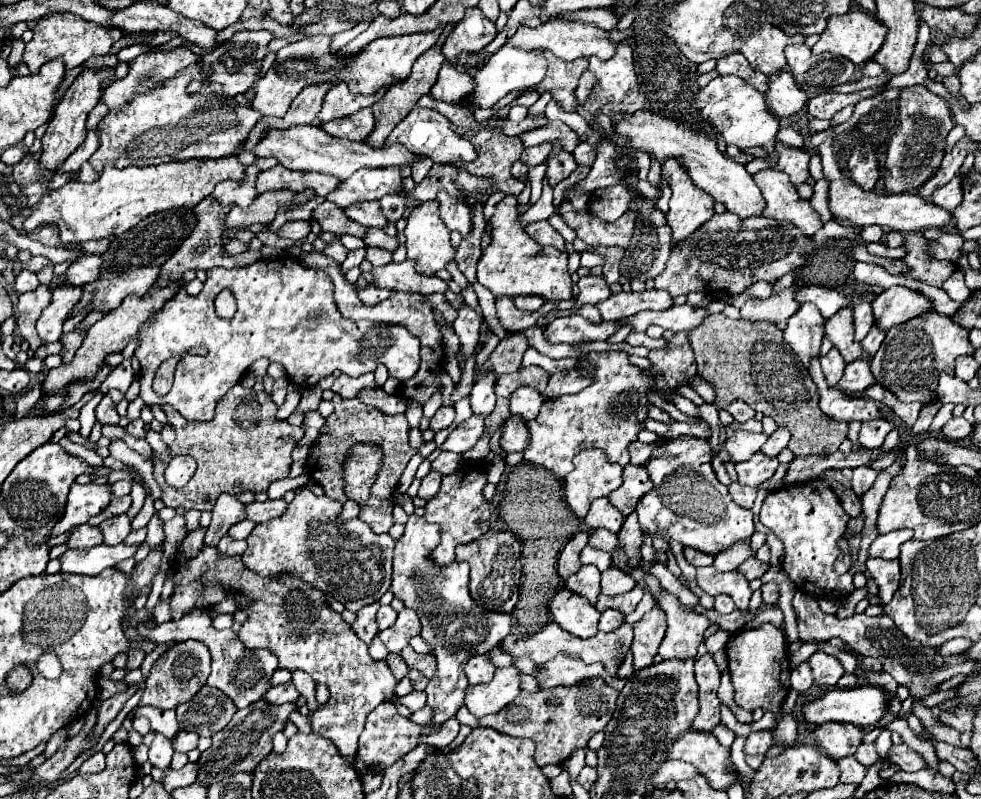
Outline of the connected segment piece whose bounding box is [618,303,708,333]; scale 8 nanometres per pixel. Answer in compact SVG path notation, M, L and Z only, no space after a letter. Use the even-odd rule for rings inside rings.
M686 303L680 307L674 305L668 311L642 311L642 315L634 315L618 323L620 325L630 323L632 331L646 331L650 325L660 325L662 329L670 329L678 333L678 331L696 329L706 317L708 317L708 311L704 307L692 307Z

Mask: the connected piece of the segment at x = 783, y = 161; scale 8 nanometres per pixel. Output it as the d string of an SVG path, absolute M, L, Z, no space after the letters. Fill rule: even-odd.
M776 143L776 153L778 153L778 163L776 163L774 169L780 169L780 171L788 173L792 185L800 185L808 179L808 175L810 175L808 173L810 153L806 149Z

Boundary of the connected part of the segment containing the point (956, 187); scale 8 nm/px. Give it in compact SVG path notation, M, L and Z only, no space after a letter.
M954 177L950 183L940 187L938 191L934 191L930 201L934 205L946 209L946 211L954 211L960 205L960 201L962 201L962 185L960 185L960 181Z

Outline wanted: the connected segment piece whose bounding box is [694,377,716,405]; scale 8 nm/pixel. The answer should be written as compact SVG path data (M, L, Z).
M694 379L694 389L696 389L696 393L706 401L706 403L712 403L714 405L714 401L716 401L716 393L714 393L714 387L710 385L710 383L706 383L704 379Z

